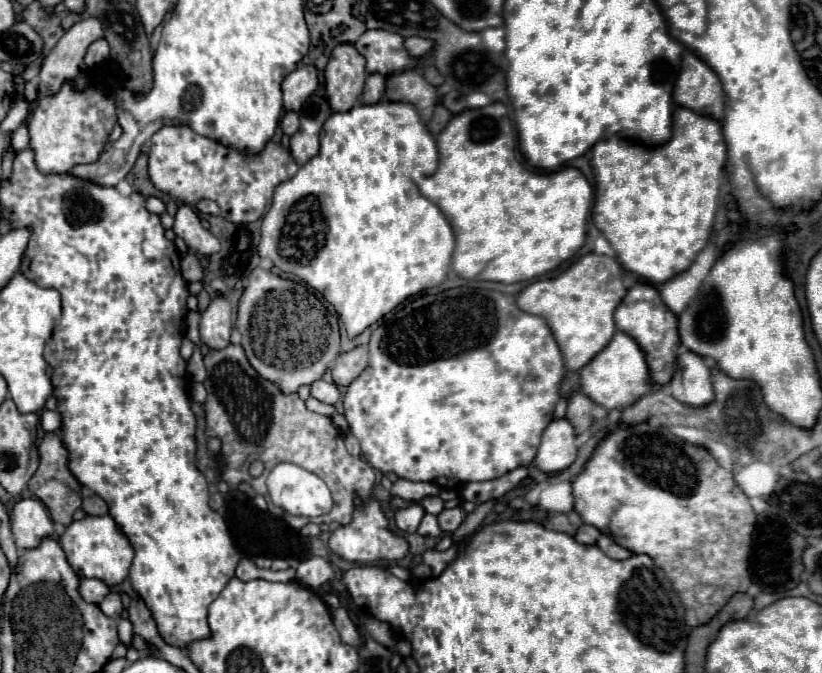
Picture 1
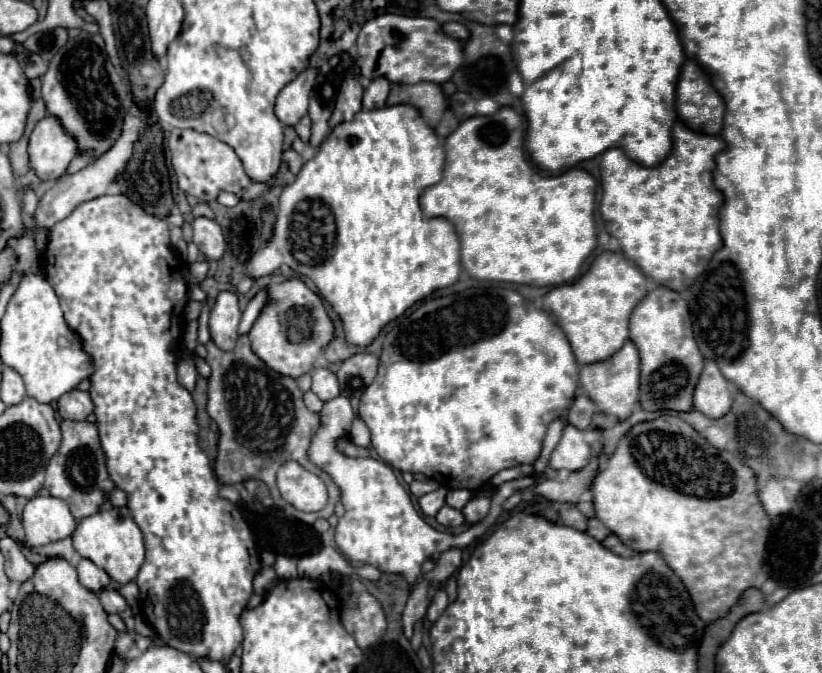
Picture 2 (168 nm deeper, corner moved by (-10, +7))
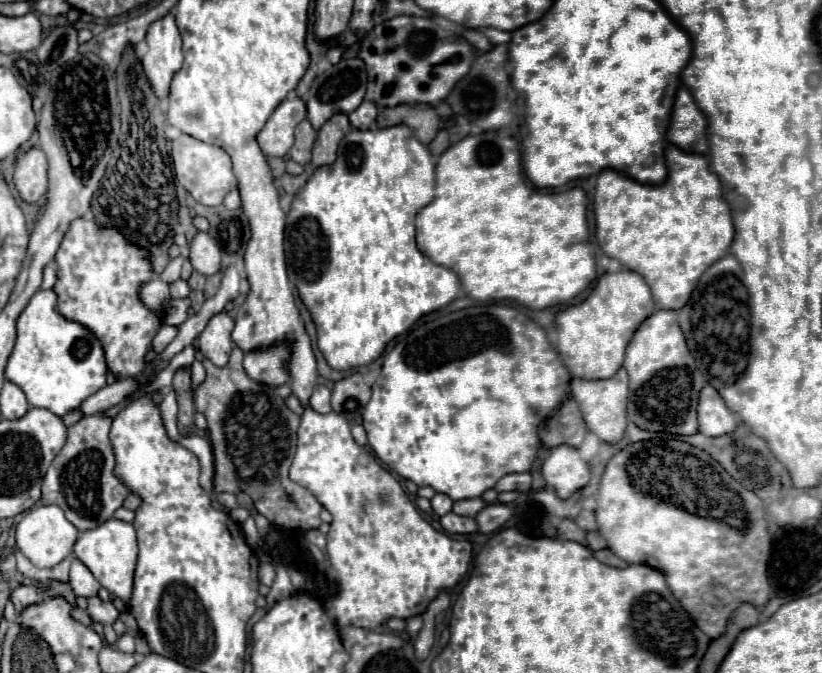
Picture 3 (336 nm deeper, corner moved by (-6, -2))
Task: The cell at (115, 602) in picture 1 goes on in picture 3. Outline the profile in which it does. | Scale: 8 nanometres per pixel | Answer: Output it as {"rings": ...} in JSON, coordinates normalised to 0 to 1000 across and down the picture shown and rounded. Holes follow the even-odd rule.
{"rings":[[[120,886],[106,889],[106,906],[103,906],[113,924],[123,927],[137,927],[145,918],[142,903],[135,895],[125,895]]]}

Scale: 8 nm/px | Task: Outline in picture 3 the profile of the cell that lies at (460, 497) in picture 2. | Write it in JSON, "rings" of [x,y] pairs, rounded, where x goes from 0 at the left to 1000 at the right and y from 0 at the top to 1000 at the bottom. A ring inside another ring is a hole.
{"rings":[[[573,740],[573,743],[556,743],[551,749],[551,761],[558,767],[580,767],[580,761],[585,761],[585,755],[590,752],[588,740]]]}

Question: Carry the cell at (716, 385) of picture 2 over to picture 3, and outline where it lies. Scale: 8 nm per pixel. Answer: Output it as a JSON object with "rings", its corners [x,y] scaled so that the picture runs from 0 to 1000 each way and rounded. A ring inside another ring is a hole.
{"rings":[[[863,571],[853,579],[850,588],[850,642],[858,648],[880,648],[889,645],[897,636],[897,618],[887,612],[880,591]]]}

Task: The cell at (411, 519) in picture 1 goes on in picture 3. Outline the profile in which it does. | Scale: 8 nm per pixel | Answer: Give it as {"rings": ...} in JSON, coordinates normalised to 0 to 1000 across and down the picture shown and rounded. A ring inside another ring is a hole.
{"rings":[[[529,734],[529,737],[524,740],[524,752],[527,752],[527,758],[529,758],[534,767],[541,767],[544,761],[549,761],[551,743],[549,743],[544,734]]]}

